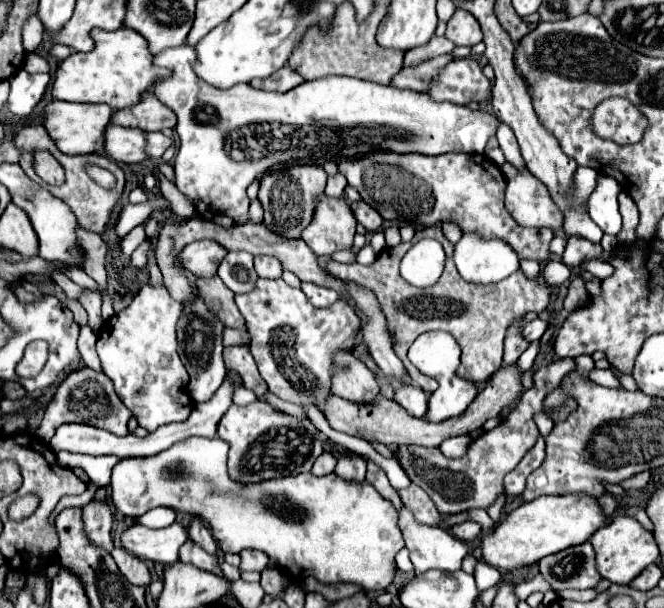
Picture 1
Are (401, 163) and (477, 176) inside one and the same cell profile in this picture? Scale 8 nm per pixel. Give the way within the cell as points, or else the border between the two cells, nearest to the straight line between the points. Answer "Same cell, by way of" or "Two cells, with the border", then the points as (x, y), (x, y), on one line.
Same cell, by way of (437, 184)

